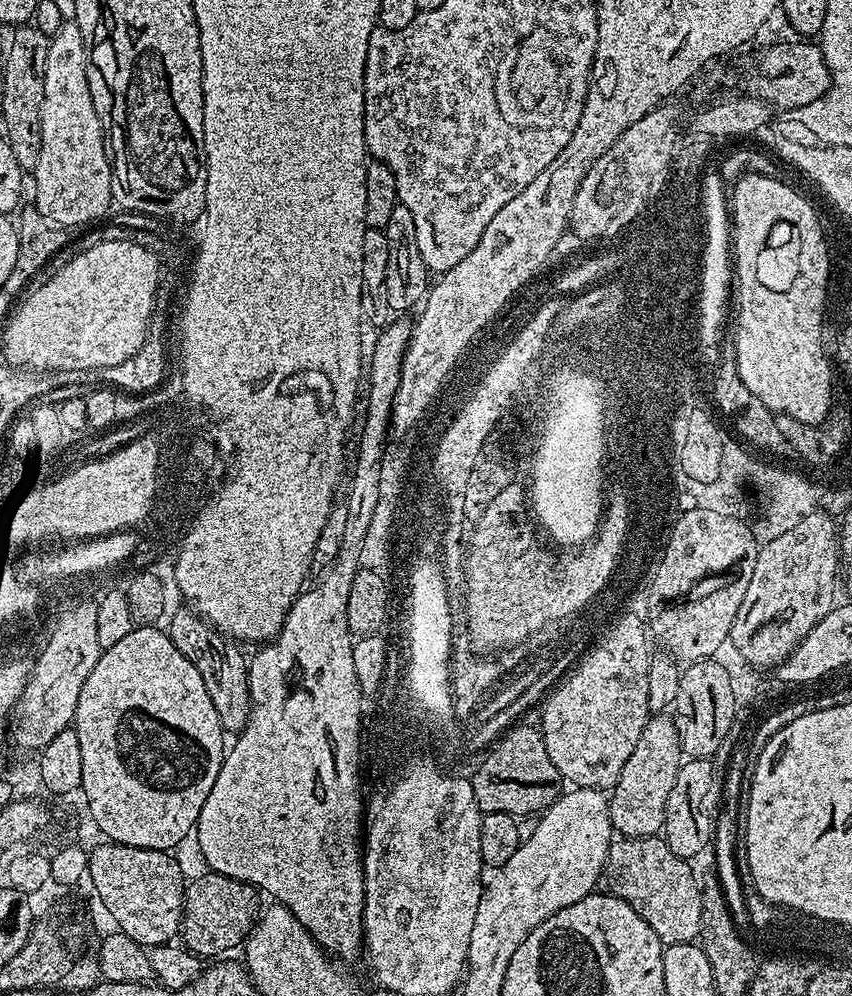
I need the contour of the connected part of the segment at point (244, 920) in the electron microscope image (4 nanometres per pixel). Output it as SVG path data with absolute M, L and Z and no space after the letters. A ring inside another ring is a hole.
M205 871L205 876L197 880L189 879L184 889L184 917L180 919L179 935L182 937L183 947L199 958L216 958L221 954L228 954L231 948L239 949L247 940L258 919L258 907L256 908L257 889L251 884L235 880L229 876L223 876L217 872Z

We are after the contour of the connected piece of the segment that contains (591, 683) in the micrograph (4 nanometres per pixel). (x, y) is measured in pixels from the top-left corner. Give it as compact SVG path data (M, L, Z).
M624 620L620 628L607 635L606 641L600 642L595 653L588 657L579 675L564 684L564 688L555 687L547 693L543 701L544 713L540 716L538 727L544 733L546 754L550 754L550 762L560 771L569 785L577 788L611 789L618 774L622 774L622 766L626 766L626 758L630 758L634 745L638 742L648 717L648 691L646 690L646 674L650 651L643 642L646 632L643 621Z

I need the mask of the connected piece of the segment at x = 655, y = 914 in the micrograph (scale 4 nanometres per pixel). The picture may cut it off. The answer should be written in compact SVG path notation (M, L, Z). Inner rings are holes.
M659 835L616 838L608 847L600 884L609 896L626 902L658 934L664 945L690 944L701 935L704 911L701 885L687 859L670 850L668 841Z

